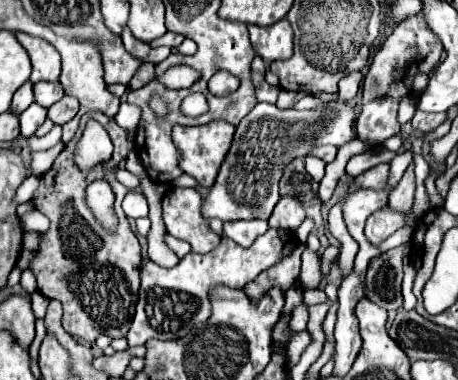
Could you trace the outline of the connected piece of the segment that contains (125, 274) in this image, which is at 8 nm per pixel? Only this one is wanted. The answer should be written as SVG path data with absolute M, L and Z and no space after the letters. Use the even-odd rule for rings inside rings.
M102 112L86 114L80 120L80 126L88 120L98 120L106 132L112 138L114 144L114 156L110 162L98 164L92 168L92 172L82 172L78 166L74 166L74 144L78 140L74 138L56 158L52 168L42 176L40 188L32 198L32 204L36 210L40 210L44 216L50 218L50 230L42 234L42 242L38 248L36 258L30 264L30 270L34 272L38 280L38 292L42 292L46 298L60 300L64 306L64 318L62 324L72 336L80 336L86 342L94 342L96 336L106 334L110 338L120 338L128 334L130 322L134 318L134 308L138 300L138 288L140 288L140 244L134 232L130 230L128 218L122 212L122 200L126 196L126 188L116 182L112 176L106 176L106 166L116 168L122 158L128 154L128 140L126 130L116 124L114 118L104 116ZM98 178L106 178L114 192L114 212L118 216L118 228L114 232L108 232L106 228L98 226L98 220L94 218L92 210L86 206L86 186Z

